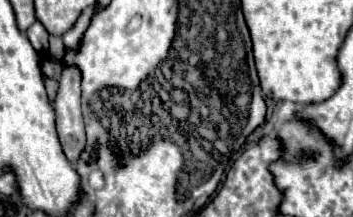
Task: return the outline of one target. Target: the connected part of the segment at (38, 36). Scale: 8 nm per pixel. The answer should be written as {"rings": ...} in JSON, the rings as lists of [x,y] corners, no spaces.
{"rings":[[[35,21],[35,23],[31,25],[31,29],[27,31],[27,37],[29,37],[31,45],[33,45],[39,53],[47,53],[47,49],[49,49],[49,45],[47,45],[47,29],[45,29],[39,21]]]}

